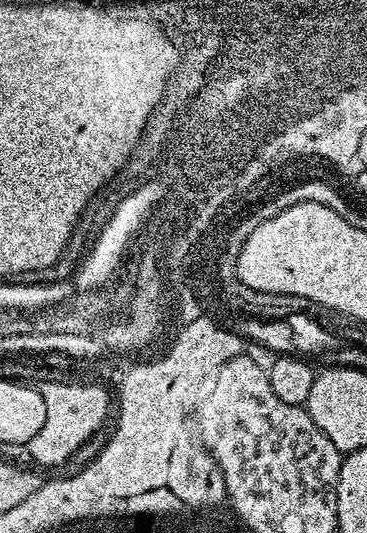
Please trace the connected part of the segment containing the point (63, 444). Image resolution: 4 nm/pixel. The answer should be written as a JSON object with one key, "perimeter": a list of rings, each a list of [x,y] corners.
{"perimeter":[[[44,381],[38,385],[46,403],[46,423],[38,435],[26,443],[26,450],[40,465],[64,465],[110,417],[110,400],[103,395],[101,386],[93,383],[71,385],[68,381]]]}

